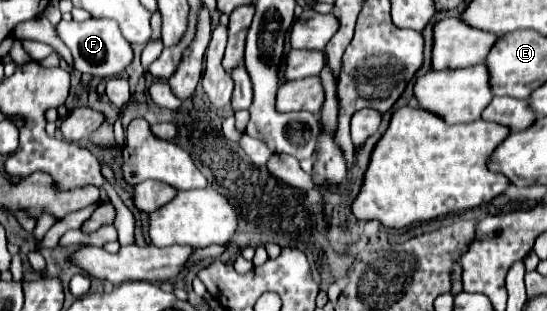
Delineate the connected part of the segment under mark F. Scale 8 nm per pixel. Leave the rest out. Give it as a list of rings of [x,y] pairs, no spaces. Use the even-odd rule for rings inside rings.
[[[87,19],[83,23],[63,21],[55,25],[59,39],[71,49],[75,59],[75,69],[81,73],[91,73],[97,79],[115,77],[125,71],[133,61],[131,43],[121,35],[121,29],[111,19]]]

